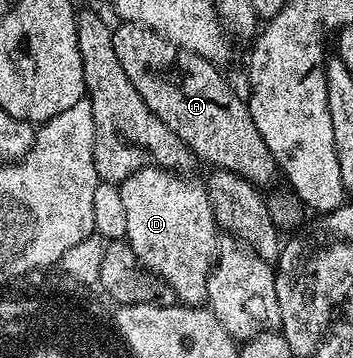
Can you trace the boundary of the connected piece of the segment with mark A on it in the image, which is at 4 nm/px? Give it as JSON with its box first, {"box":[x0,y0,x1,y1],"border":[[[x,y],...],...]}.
{"box":[111,21,280,188],"border":[[[120,21],[118,25],[111,35],[125,76],[129,76],[141,100],[149,104],[151,111],[186,144],[192,155],[198,161],[200,158],[208,162],[208,167],[229,170],[260,188],[270,187],[270,182],[280,177],[279,165],[273,152],[269,152],[269,144],[261,140],[246,101],[223,79],[219,71],[222,69],[141,24]]]}

